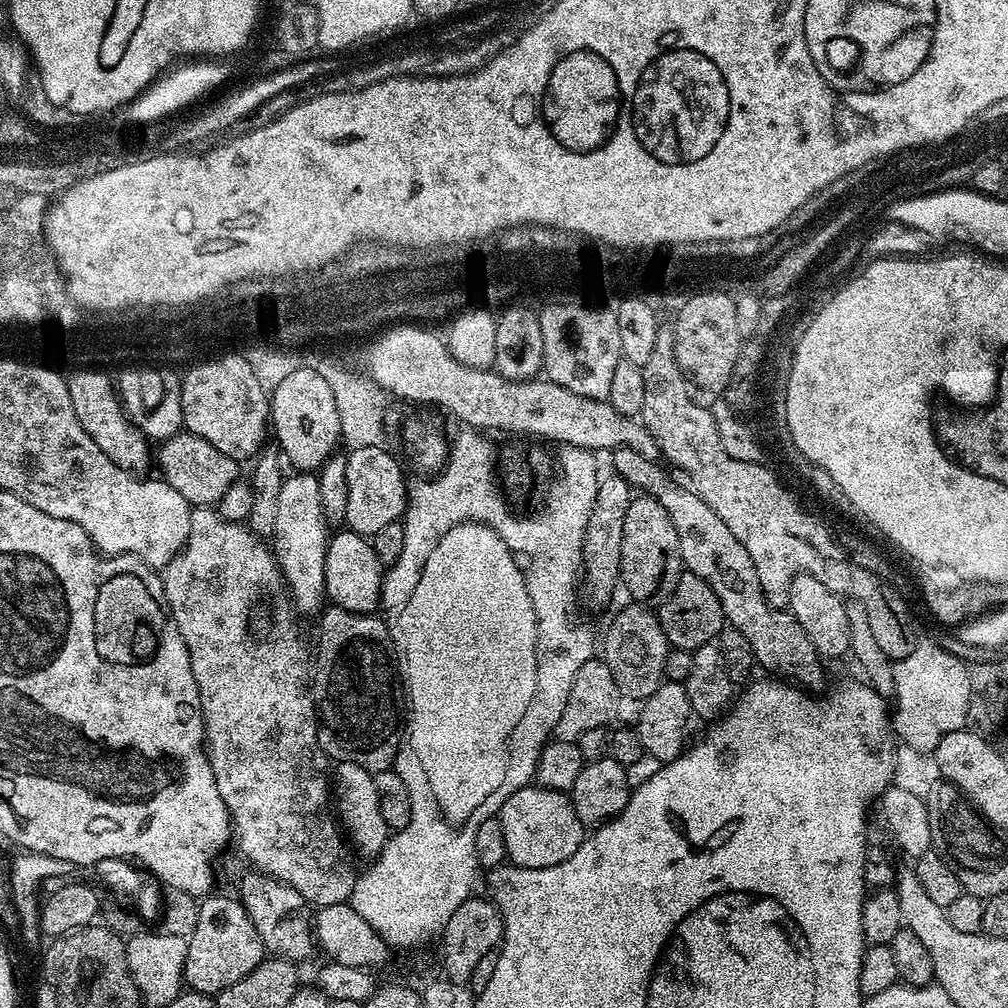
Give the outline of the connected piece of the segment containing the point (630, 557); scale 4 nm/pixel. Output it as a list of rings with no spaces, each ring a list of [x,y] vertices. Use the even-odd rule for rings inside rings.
[[[643,494],[637,495],[630,502],[626,510],[626,526],[622,526],[622,558],[620,559],[620,570],[622,573],[622,584],[628,587],[628,592],[636,602],[652,602],[648,600],[663,601],[664,597],[670,595],[678,582],[682,571],[680,559],[680,547],[678,546],[678,530],[674,530],[674,522],[670,522],[670,514],[659,504],[653,496]]]

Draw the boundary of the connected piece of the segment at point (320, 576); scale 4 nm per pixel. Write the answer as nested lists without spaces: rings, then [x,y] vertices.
[[[294,472],[290,478],[281,481],[277,513],[275,514],[274,532],[272,533],[272,548],[276,559],[280,561],[280,573],[284,575],[284,582],[290,589],[292,603],[301,613],[321,611],[326,600],[324,591],[324,571],[326,570],[326,550],[329,537],[326,534],[328,522],[324,518],[324,507],[321,500],[321,486],[319,477],[312,472]]]

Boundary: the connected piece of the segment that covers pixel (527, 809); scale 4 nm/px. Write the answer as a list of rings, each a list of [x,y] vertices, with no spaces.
[[[520,788],[506,798],[498,815],[502,822],[502,834],[506,834],[508,860],[517,868],[554,866],[570,858],[586,835],[586,826],[578,818],[571,799],[565,793],[549,788]]]

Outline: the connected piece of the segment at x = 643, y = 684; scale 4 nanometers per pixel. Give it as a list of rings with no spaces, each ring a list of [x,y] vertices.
[[[648,606],[624,608],[608,624],[608,633],[602,636],[602,659],[614,674],[619,695],[629,696],[635,702],[643,702],[664,680],[666,654],[670,645],[662,630],[657,613]]]

